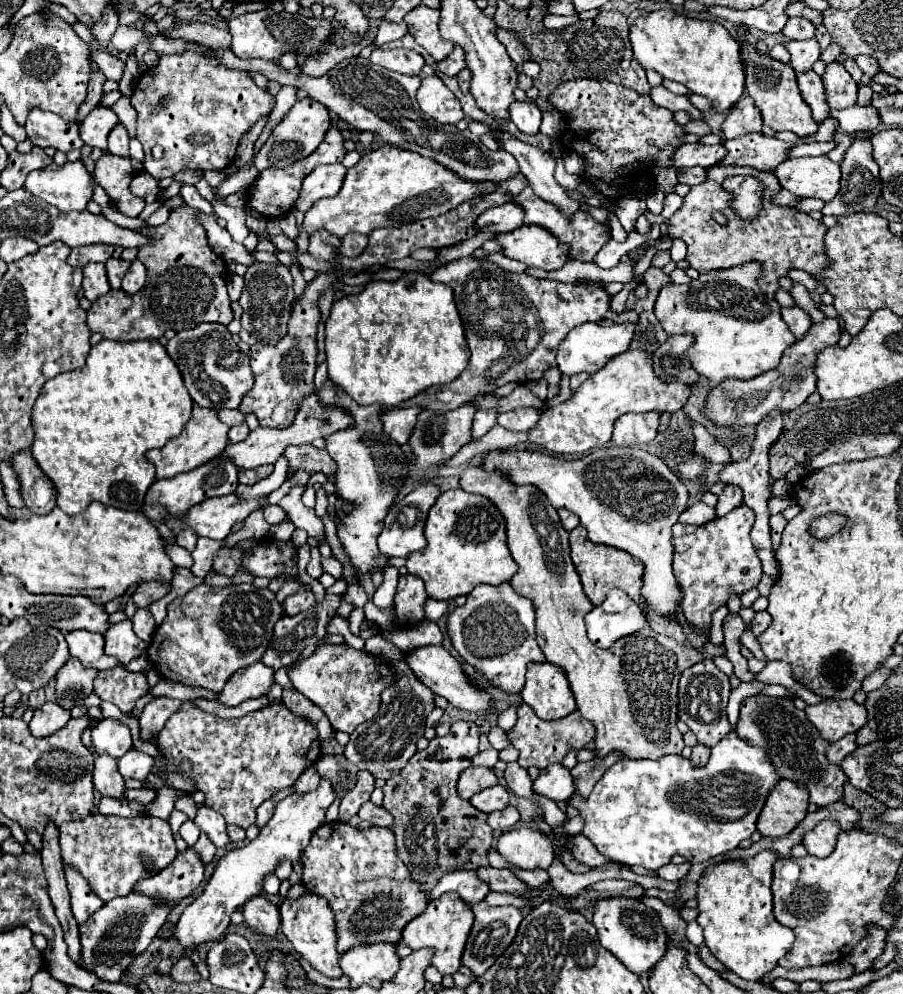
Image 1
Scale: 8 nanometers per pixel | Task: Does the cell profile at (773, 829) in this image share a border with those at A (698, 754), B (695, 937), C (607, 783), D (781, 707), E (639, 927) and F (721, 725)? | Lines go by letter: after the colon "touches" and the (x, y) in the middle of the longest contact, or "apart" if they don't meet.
A: apart
B: apart
C: touches (763, 804)
D: touches (799, 784)
E: apart
F: apart

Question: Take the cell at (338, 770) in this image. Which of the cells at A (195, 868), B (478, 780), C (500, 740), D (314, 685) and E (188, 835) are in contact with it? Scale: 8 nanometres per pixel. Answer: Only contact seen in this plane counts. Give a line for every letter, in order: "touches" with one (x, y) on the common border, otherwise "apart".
A: apart
B: apart
C: apart
D: apart
E: apart

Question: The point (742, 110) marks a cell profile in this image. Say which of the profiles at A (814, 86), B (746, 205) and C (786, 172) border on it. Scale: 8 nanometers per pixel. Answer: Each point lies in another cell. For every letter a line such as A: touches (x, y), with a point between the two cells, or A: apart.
A: apart
B: apart
C: apart

